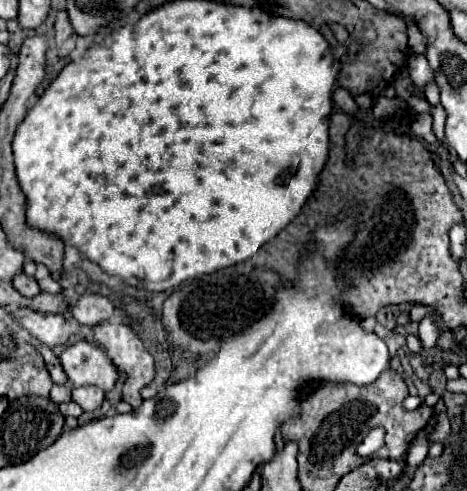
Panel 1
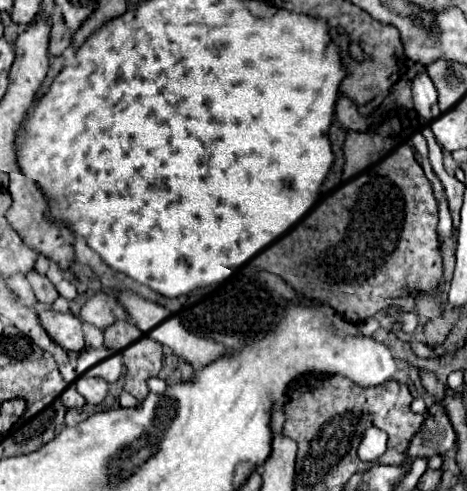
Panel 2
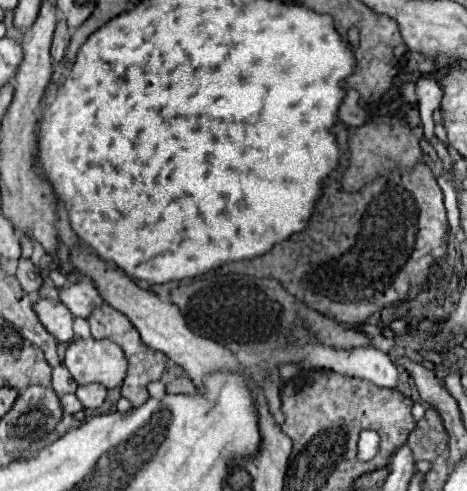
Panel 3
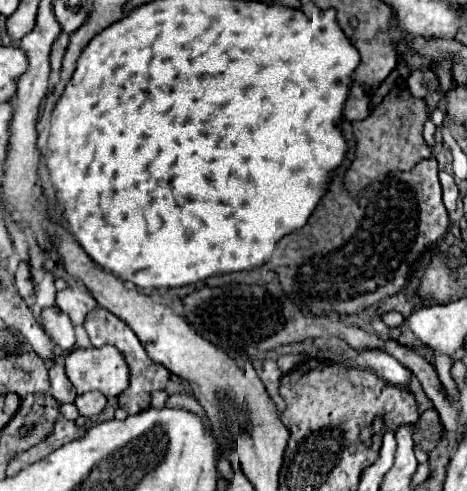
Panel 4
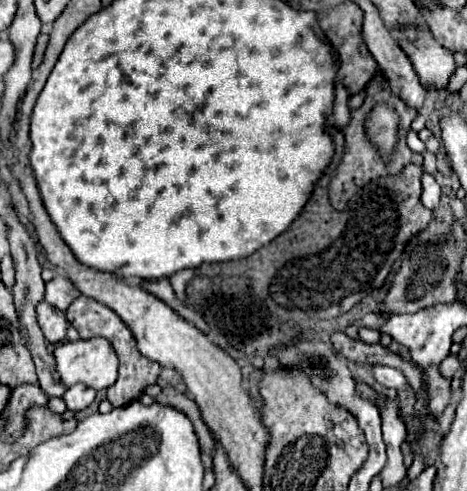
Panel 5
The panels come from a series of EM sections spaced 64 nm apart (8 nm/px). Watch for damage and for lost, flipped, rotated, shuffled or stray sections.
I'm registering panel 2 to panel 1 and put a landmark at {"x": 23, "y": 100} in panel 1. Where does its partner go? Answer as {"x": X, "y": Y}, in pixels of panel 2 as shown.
{"x": 20, "y": 95}

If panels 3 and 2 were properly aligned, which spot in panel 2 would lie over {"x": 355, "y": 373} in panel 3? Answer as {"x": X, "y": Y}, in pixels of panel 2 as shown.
{"x": 358, "y": 371}

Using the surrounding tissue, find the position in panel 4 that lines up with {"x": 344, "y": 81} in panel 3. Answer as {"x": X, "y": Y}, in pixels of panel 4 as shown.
{"x": 345, "y": 73}

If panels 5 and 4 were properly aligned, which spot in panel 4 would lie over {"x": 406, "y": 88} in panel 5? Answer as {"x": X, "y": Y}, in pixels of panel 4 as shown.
{"x": 426, "y": 87}

